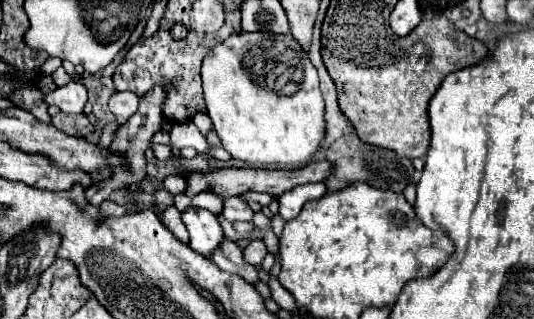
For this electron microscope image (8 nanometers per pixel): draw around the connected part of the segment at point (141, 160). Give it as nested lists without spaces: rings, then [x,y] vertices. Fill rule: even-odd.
[[[153,86],[145,96],[141,96],[139,100],[139,108],[137,112],[117,128],[115,136],[113,136],[113,142],[111,142],[111,148],[115,148],[115,152],[127,152],[127,160],[131,160],[131,168],[115,168],[115,172],[111,172],[107,184],[97,184],[93,188],[87,188],[85,190],[85,196],[87,196],[87,202],[91,206],[99,206],[103,200],[109,200],[111,194],[115,190],[121,190],[125,186],[131,186],[131,184],[139,184],[147,170],[147,160],[145,160],[145,152],[151,148],[151,138],[161,130],[161,122],[163,122],[163,100],[167,98],[167,88],[165,86]]]

